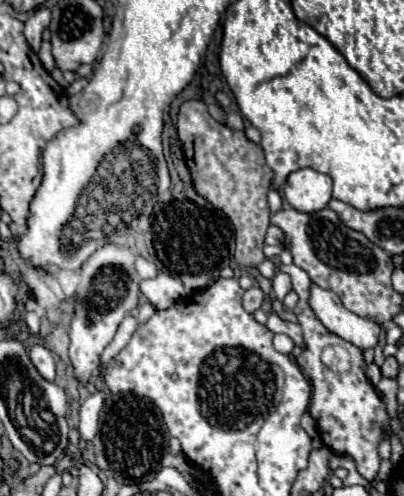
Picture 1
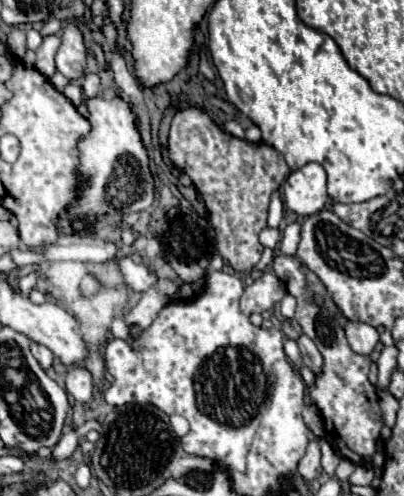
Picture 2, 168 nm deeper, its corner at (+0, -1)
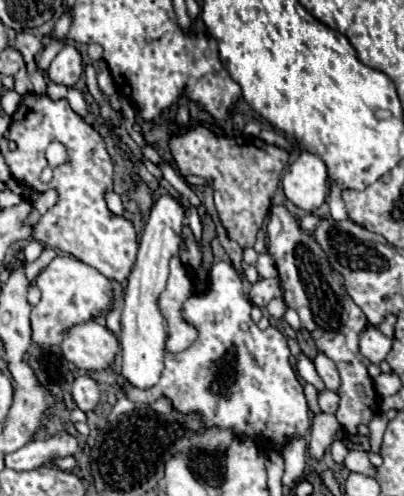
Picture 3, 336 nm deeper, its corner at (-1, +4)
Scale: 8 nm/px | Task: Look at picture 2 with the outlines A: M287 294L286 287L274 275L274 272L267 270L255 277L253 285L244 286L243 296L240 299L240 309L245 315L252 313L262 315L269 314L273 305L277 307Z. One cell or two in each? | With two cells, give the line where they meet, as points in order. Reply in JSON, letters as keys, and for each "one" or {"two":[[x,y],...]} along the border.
{"A":"one"}

